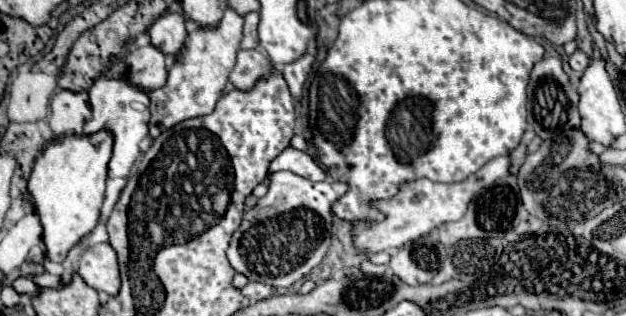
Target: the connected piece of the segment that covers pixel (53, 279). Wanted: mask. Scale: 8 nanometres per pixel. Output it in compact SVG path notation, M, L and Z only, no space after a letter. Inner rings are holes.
M48 272L40 274L40 276L34 276L34 282L40 286L40 288L64 288L62 284L62 278L60 276L52 276Z

